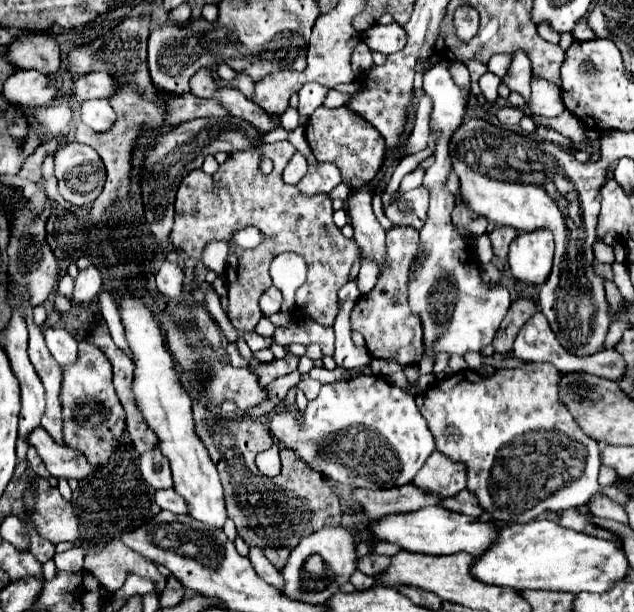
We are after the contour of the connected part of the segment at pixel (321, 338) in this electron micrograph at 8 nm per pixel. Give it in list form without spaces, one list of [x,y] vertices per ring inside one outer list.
[[[299,322],[293,324],[289,328],[277,328],[275,330],[275,340],[285,346],[285,344],[319,344],[325,356],[333,356],[333,330],[331,328],[323,328],[317,322]]]

